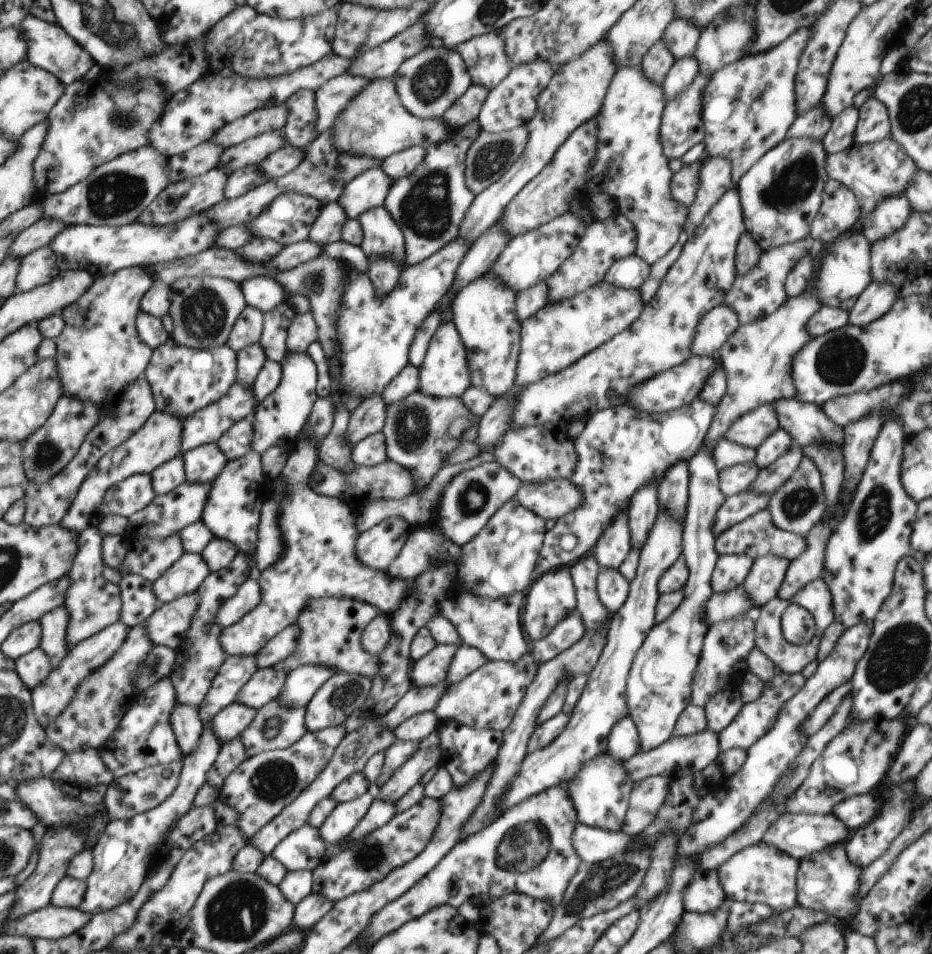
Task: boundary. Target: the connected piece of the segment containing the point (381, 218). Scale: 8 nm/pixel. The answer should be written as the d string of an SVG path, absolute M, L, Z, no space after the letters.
M382 206L375 209L363 212L358 220L360 221L363 230L363 241L361 249L367 257L381 256L391 257L396 261L404 263L402 268L406 267L405 264L405 238L402 231L396 226L395 220L392 215Z

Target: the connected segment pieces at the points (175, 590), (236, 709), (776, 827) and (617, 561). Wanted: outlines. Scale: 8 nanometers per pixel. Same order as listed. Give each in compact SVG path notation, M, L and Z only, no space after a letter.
M184 553L159 579L153 582L154 594L163 603L196 593L211 573L205 558L198 553Z
M238 701L223 708L210 720L219 743L225 743L238 737L253 721L257 710Z
M784 812L782 816L768 829L762 841L774 845L777 849L787 852L795 859L806 859L811 854L830 848L831 846L845 844L850 838L852 830L832 812L830 814L810 813L792 814Z
M627 510L621 513L598 539L594 557L601 569L616 570L631 551Z

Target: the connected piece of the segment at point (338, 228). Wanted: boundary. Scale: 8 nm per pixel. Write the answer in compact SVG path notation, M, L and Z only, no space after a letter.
M338 201L323 205L321 213L312 225L308 239L322 243L323 246L331 241L341 240L342 227L347 218L346 211Z

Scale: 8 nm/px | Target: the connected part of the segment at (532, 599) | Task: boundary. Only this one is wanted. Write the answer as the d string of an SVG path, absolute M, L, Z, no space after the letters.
M567 567L554 569L532 582L525 592L525 604L522 608L522 624L526 634L534 641L543 639L552 629L572 614L577 607L573 578Z

